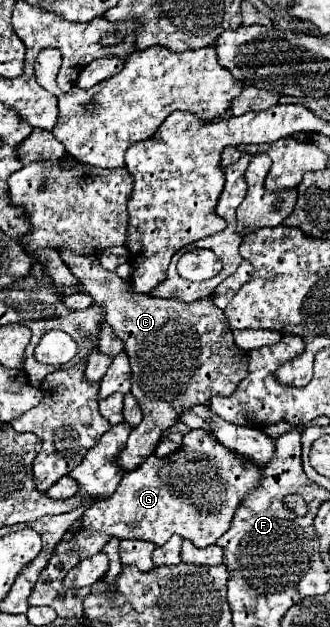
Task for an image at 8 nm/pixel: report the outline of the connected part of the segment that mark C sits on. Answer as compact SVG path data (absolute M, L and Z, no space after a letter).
M59 248L61 258L83 284L85 292L105 308L109 322L125 344L133 368L131 392L143 408L143 422L133 428L125 450L119 454L123 470L135 470L157 448L157 440L179 422L181 414L197 404L209 404L213 396L231 396L237 384L249 374L247 354L237 348L223 310L211 298L181 304L171 298L155 298L127 290L125 280L101 268L97 256L79 256Z

